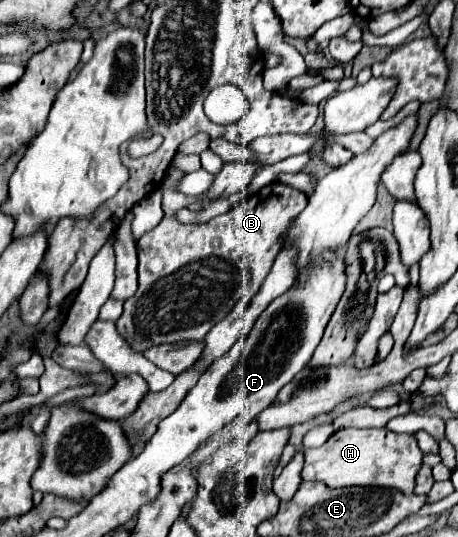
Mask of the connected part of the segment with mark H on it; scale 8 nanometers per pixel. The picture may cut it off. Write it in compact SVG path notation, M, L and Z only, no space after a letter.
M385 427L381 429L341 429L335 431L321 447L317 449L305 449L305 463L301 469L303 481L323 481L327 487L391 487L399 489L403 493L413 493L415 487L415 475L419 471L419 465L423 461L423 453L417 445L415 435L409 433L393 433Z

